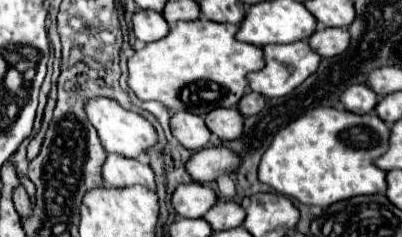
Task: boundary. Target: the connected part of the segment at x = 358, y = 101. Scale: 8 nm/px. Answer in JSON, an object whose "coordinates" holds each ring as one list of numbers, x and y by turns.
{"coordinates":[[351,86,341,98,343,106,355,114,371,114,379,102,379,96,369,86]]}

